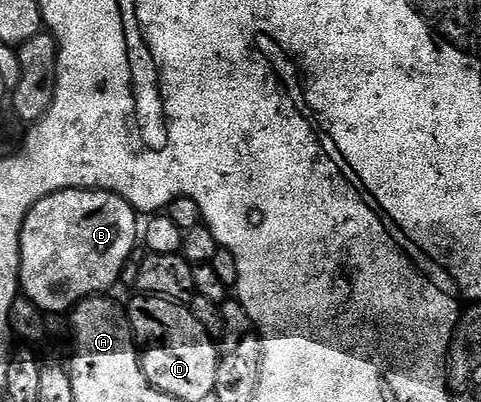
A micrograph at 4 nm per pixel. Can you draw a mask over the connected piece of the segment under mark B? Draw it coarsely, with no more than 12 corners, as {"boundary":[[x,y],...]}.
{"boundary":[[102,187],[46,195],[20,232],[19,292],[46,315],[104,295],[138,245]]}

